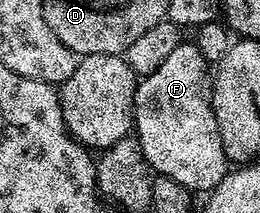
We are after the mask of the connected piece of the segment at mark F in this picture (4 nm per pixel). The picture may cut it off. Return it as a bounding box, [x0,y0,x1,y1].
[134,40,230,192]

